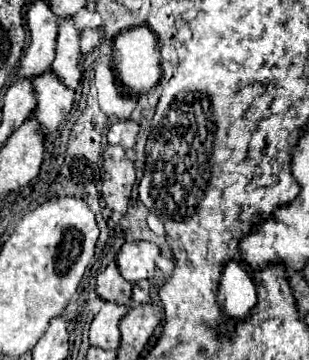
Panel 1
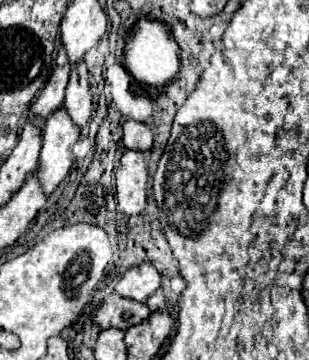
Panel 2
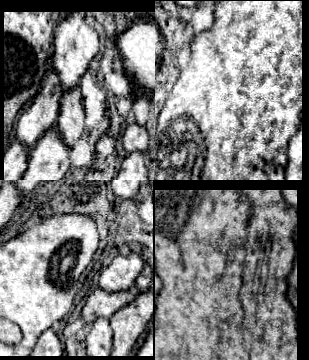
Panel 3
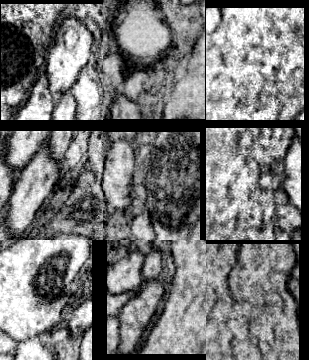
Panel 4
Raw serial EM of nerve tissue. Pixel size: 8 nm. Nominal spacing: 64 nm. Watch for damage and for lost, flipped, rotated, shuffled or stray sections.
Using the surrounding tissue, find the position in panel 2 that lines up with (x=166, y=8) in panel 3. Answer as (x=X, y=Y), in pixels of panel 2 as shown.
(x=183, y=16)

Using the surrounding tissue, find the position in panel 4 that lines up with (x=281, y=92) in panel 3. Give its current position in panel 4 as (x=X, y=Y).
(x=283, y=100)

